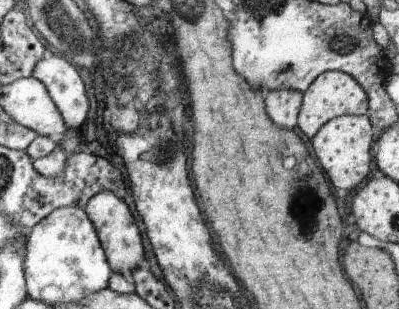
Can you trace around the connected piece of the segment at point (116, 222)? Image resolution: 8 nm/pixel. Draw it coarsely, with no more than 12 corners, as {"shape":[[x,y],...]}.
{"shape":[[104,190],[83,209],[112,271],[131,276],[143,240],[123,198]]}

